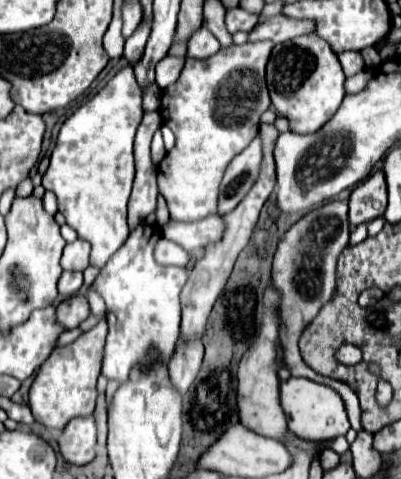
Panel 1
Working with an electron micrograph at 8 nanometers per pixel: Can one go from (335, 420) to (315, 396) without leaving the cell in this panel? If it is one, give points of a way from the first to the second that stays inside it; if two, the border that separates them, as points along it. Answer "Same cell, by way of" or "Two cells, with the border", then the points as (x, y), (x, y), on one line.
Same cell, by way of (328, 410)

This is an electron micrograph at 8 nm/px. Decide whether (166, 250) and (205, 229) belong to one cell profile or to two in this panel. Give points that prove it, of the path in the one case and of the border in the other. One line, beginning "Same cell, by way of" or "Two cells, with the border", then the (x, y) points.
Two cells, with the border (161, 237), (169, 238), (170, 240), (173, 240), (174, 242), (181, 244), (183, 247), (185, 247), (187, 251), (189, 251), (189, 253), (193, 255)

